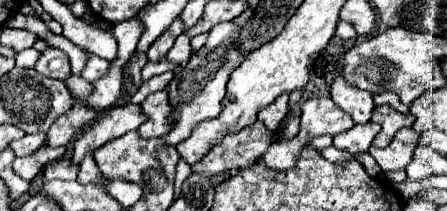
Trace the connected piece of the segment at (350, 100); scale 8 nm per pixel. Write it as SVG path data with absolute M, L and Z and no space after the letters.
M340 75L334 79L330 95L332 95L332 101L342 111L352 115L354 123L368 123L370 121L372 111L374 111L374 101L368 91L358 91L356 87L344 83L344 79Z

